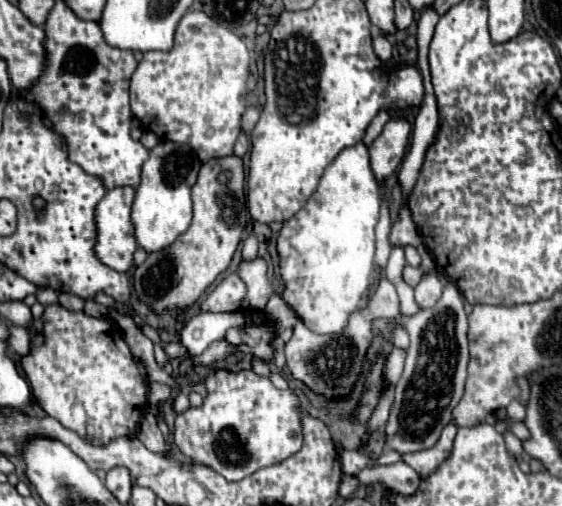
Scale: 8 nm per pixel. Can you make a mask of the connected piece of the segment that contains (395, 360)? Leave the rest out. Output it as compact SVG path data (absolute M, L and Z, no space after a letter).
M394 347L386 359L386 365L384 365L384 379L390 381L390 383L396 383L402 375L402 369L404 369L404 359L406 359L406 351L404 349L398 349Z

